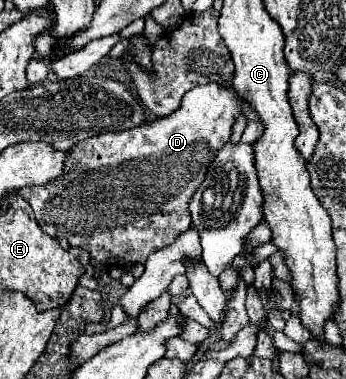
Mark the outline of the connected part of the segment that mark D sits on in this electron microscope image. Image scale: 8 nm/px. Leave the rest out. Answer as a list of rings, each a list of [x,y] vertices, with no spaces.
[[[212,82],[212,84],[204,84],[204,86],[196,86],[192,88],[184,98],[182,98],[182,104],[178,110],[174,110],[172,114],[164,116],[164,118],[156,118],[154,122],[150,124],[140,124],[140,126],[134,126],[130,130],[122,130],[122,132],[106,132],[106,134],[100,134],[100,136],[92,136],[84,142],[78,142],[76,146],[70,148],[70,160],[66,164],[66,172],[56,178],[56,182],[48,182],[44,186],[30,186],[18,190],[18,194],[23,196],[34,214],[36,214],[36,220],[40,224],[40,228],[50,234],[52,238],[66,238],[70,242],[70,246],[76,246],[76,248],[82,248],[86,250],[92,258],[96,258],[98,262],[102,262],[104,266],[130,266],[130,264],[144,264],[146,258],[154,252],[154,250],[160,250],[168,244],[172,244],[178,234],[186,232],[190,228],[190,212],[188,212],[188,202],[192,198],[192,194],[196,192],[196,188],[200,186],[200,182],[204,180],[206,176],[206,170],[208,166],[212,164],[212,158],[216,158],[218,150],[230,140],[232,136],[232,126],[236,124],[236,118],[242,114],[242,108],[244,108],[244,98],[232,88],[230,82]]]

